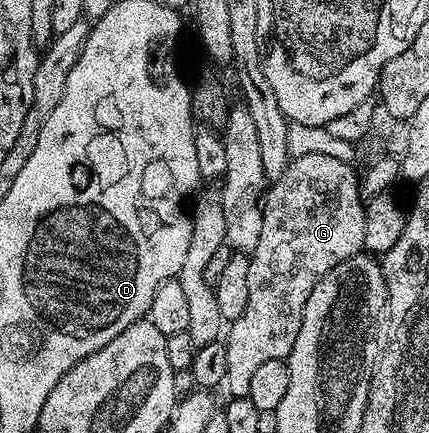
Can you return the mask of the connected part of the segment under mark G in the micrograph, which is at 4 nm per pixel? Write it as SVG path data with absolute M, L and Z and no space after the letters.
M302 154L289 159L288 168L267 189L264 204L262 238L258 238L256 251L250 256L250 298L246 301L246 310L242 318L231 321L226 337L226 378L228 396L247 397L250 390L250 378L265 362L287 360L294 350L298 330L302 330L302 314L306 314L306 298L310 290L322 276L330 274L338 262L364 251L366 238L366 201L359 196L361 177L352 169L347 160L330 158L326 154Z

